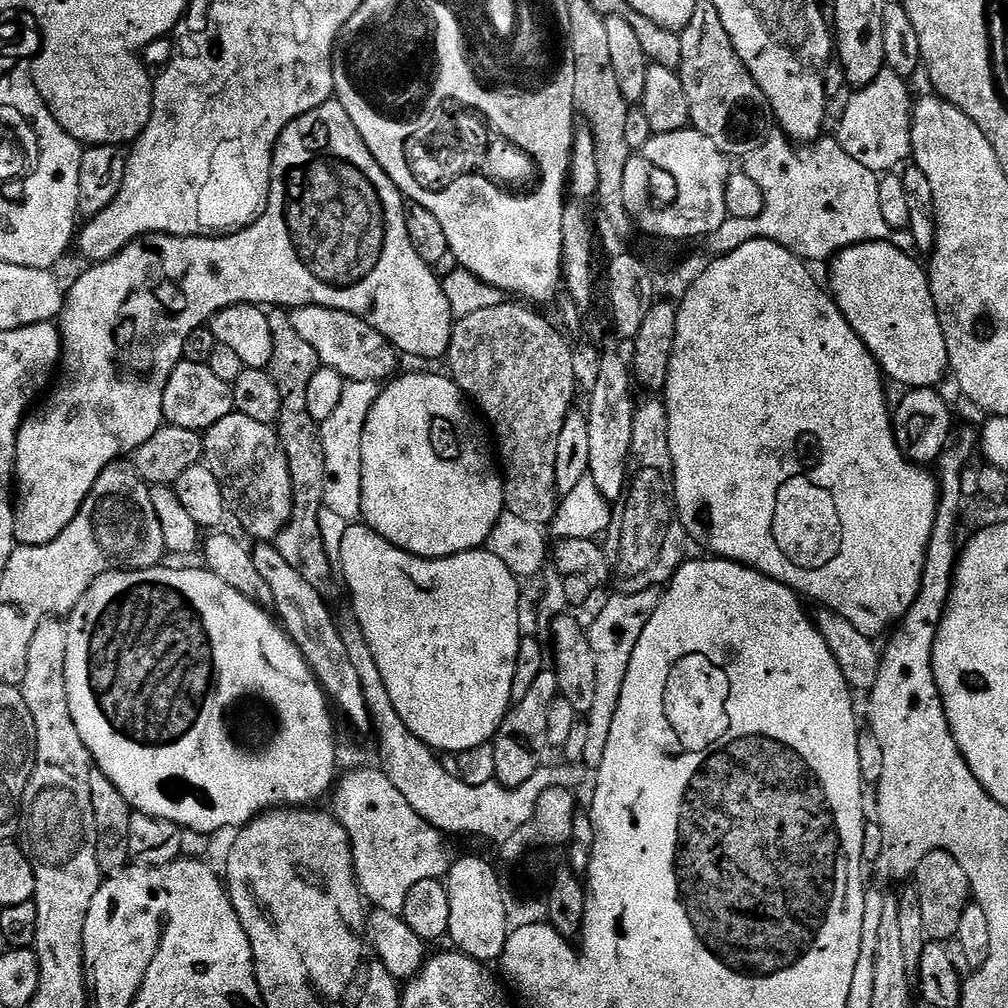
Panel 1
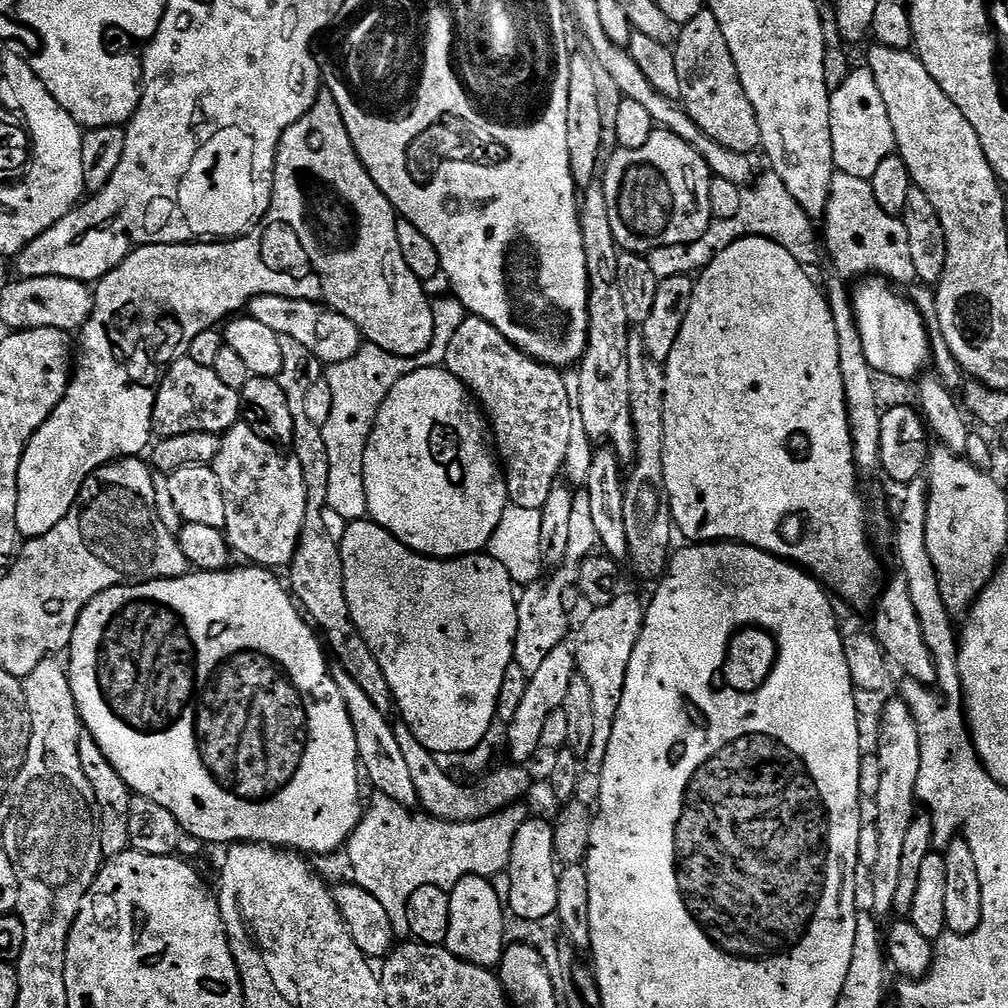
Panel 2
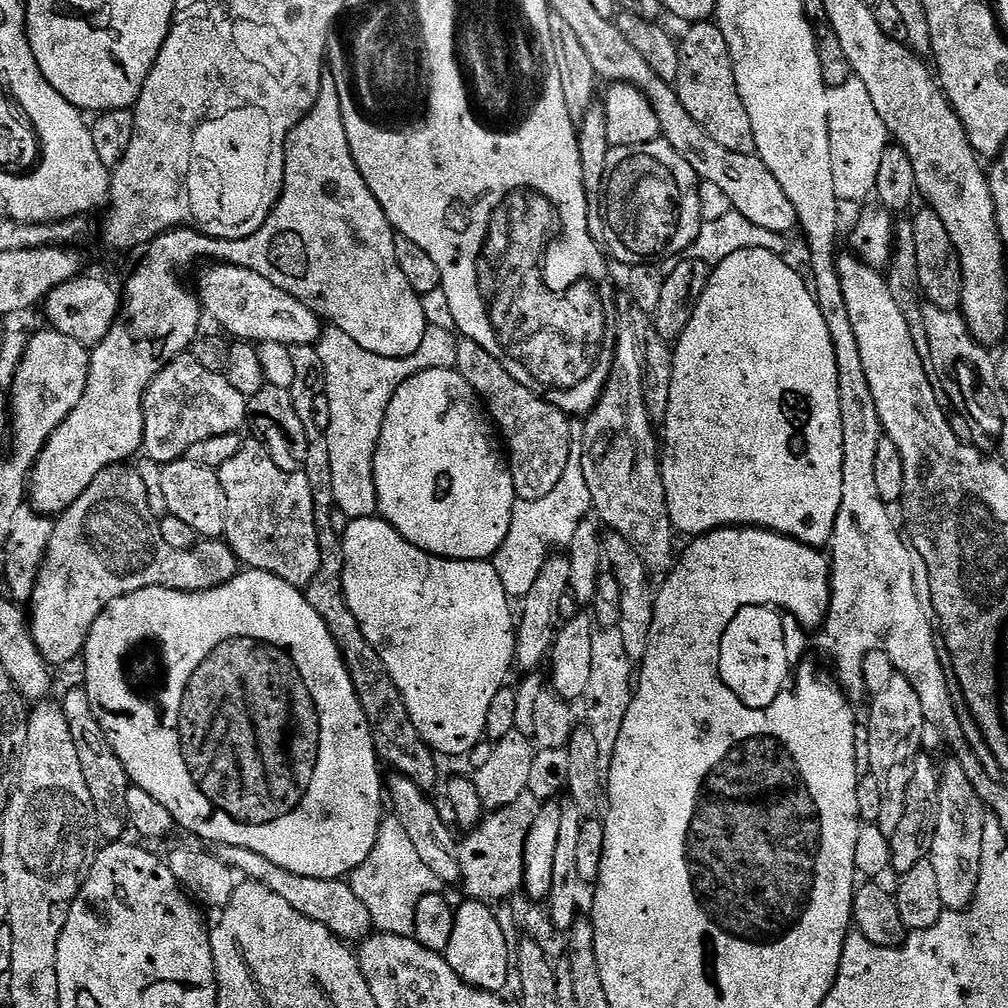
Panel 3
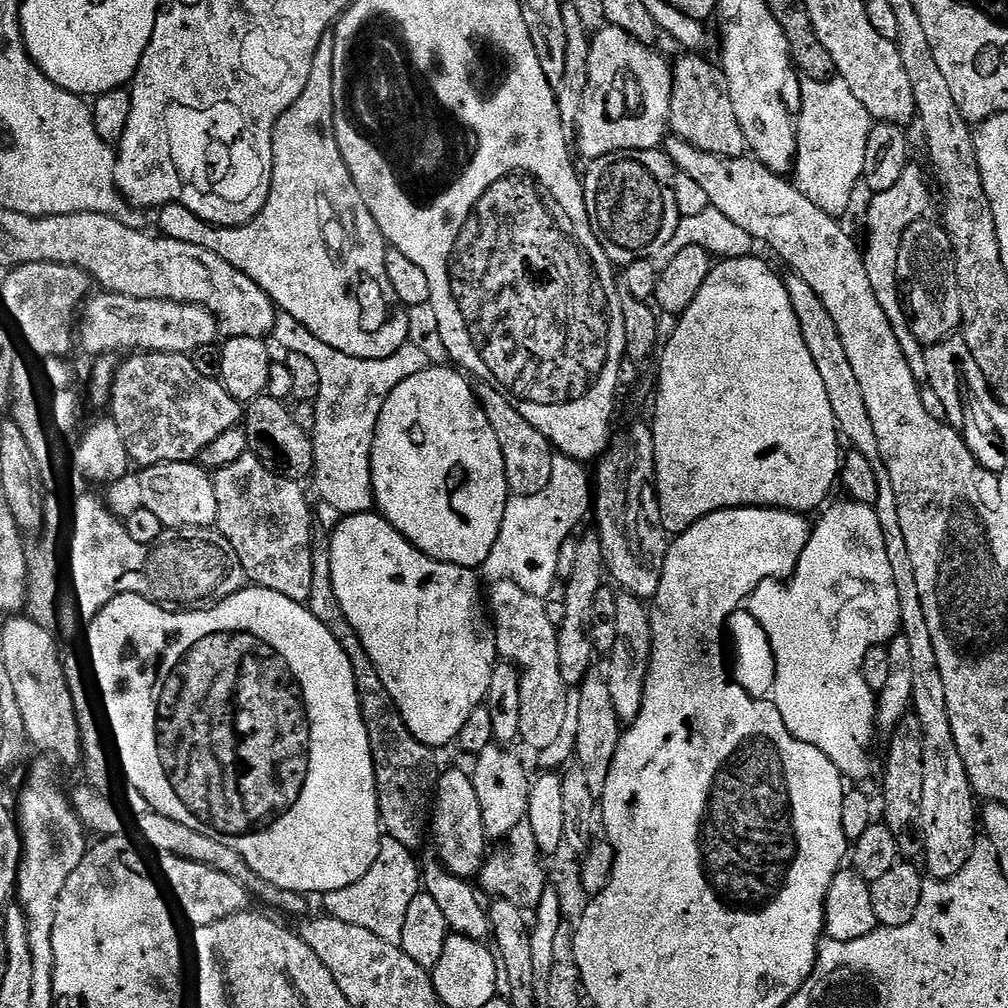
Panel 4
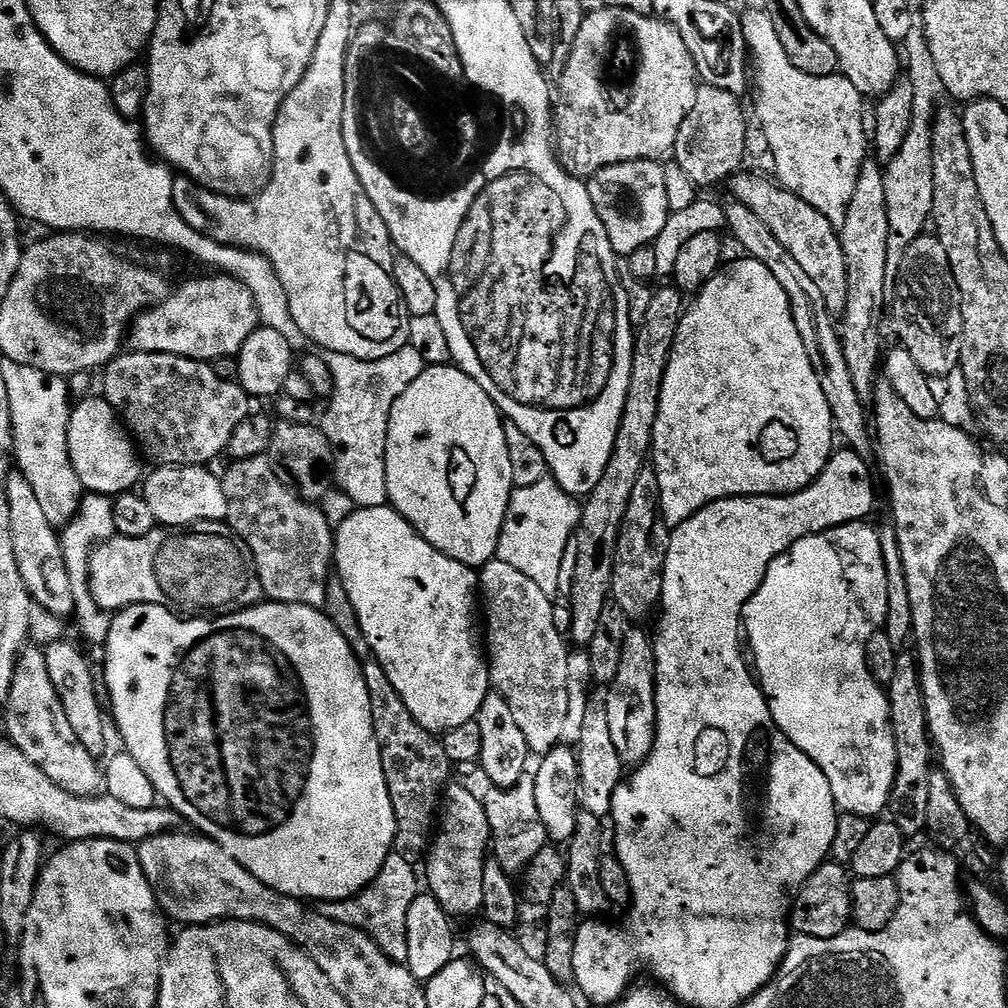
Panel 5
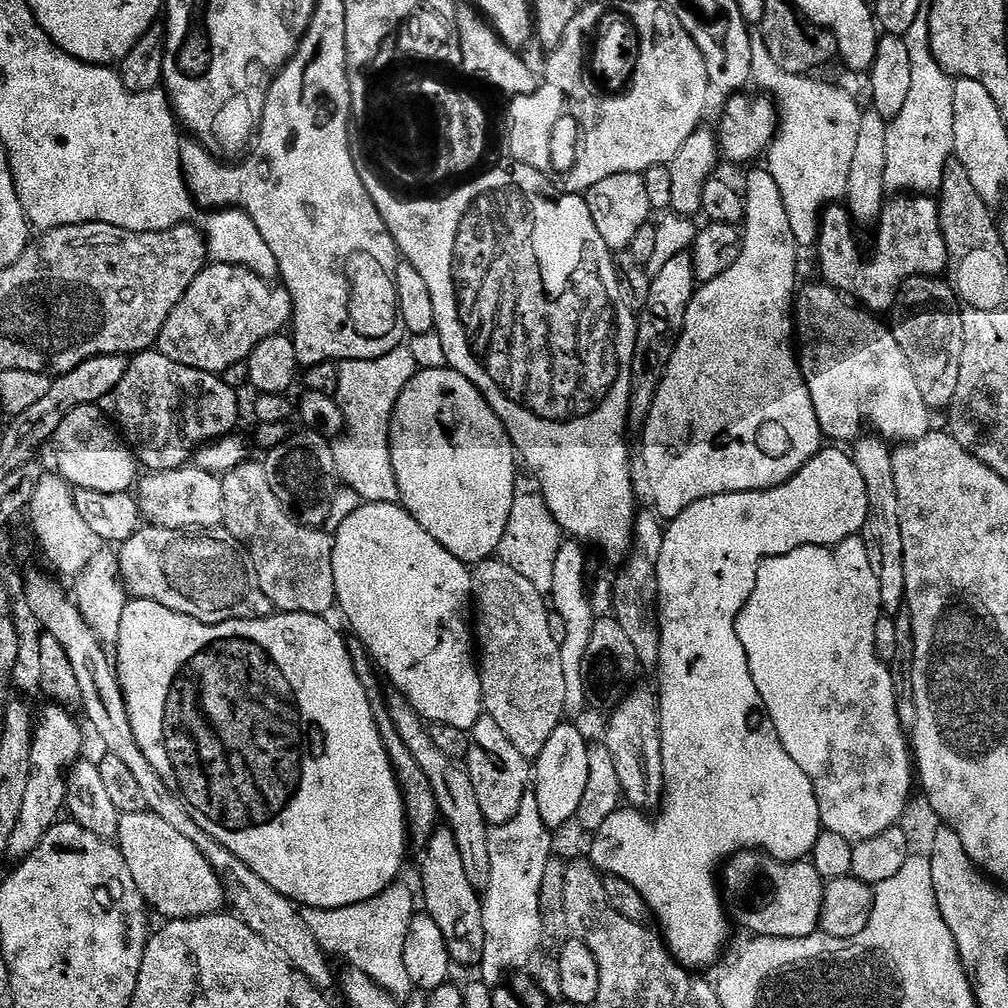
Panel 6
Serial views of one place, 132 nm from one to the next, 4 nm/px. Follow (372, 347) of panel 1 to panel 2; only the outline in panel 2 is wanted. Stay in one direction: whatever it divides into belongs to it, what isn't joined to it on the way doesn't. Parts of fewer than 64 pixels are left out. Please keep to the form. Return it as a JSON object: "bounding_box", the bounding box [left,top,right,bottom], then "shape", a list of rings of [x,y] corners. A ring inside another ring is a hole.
{"bounding_box":[246,296,362,366],"shape":[[[259,296],[252,300],[246,312],[258,322],[262,322],[262,326],[270,326],[270,330],[277,332],[280,337],[294,338],[294,342],[302,342],[302,346],[313,352],[325,366],[354,358],[362,347],[358,326],[350,322],[350,318],[346,318],[341,312],[329,310],[323,304],[315,304],[312,300],[295,300],[285,296]]]}

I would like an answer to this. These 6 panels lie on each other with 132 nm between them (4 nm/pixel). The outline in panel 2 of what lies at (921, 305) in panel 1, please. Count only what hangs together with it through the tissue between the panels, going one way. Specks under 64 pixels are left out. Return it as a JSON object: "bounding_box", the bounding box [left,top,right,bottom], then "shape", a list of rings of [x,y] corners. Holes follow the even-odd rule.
{"bounding_box":[854,278,933,381],"shape":[[[864,278],[857,284],[860,285],[854,288],[856,325],[862,334],[862,350],[866,350],[866,358],[873,373],[881,377],[893,376],[896,380],[915,381],[933,359],[932,344],[924,316],[907,295],[899,296],[896,293],[899,291],[887,279]]]}

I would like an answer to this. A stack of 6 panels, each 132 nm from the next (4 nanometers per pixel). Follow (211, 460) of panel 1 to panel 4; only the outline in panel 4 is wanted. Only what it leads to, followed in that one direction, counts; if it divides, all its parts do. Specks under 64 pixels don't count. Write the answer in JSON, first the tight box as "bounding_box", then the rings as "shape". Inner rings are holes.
{"bounding_box":[214,454,314,602],"shape":[[[247,454],[225,468],[214,472],[216,493],[218,494],[218,528],[226,539],[238,550],[242,566],[248,571],[251,583],[261,588],[269,588],[286,594],[291,600],[307,602],[314,578],[314,508],[308,505],[308,496],[299,479],[283,475],[273,470],[259,455]]]}

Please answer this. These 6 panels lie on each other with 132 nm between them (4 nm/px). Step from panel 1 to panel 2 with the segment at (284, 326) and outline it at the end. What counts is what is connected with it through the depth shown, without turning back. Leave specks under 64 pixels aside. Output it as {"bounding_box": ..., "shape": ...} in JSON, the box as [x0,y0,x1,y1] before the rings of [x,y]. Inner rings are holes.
{"bounding_box":[278,336,394,710],"shape":[[[281,336],[280,345],[282,370],[278,379],[282,390],[286,390],[286,398],[290,402],[290,414],[294,414],[294,455],[302,466],[302,478],[306,478],[308,495],[306,522],[290,565],[290,573],[292,572],[290,592],[315,625],[328,631],[328,636],[332,639],[332,648],[340,659],[337,660],[339,665],[348,671],[354,682],[358,682],[358,686],[362,686],[362,690],[366,690],[366,694],[370,694],[374,706],[388,710],[394,704],[392,691],[386,682],[386,674],[382,674],[382,666],[378,666],[370,646],[364,641],[363,636],[357,634],[356,623],[352,621],[350,606],[346,602],[340,545],[337,537],[328,533],[324,517],[324,510],[328,507],[326,490],[330,482],[330,458],[326,454],[326,442],[321,425],[310,422],[310,417],[306,415],[306,394],[310,394],[311,388],[325,375],[326,368],[313,352],[302,346],[302,342],[294,342],[294,338]]]}

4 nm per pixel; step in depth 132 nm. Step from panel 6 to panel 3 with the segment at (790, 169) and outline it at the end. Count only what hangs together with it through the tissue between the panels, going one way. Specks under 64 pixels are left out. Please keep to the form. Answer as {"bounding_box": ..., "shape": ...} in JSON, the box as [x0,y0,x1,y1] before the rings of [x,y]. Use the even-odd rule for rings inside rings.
{"bounding_box":[827,76,889,201],"shape":[[[855,76],[842,86],[829,89],[827,108],[830,130],[831,170],[839,201],[862,200],[875,193],[878,163],[889,145],[888,129],[878,116],[866,84]]]}

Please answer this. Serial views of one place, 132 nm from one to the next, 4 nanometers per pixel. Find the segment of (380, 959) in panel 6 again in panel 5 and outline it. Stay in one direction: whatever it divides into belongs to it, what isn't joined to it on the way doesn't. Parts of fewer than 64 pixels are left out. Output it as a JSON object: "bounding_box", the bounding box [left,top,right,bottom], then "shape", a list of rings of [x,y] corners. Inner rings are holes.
{"bounding_box":[319,854,422,962],"shape":[[[395,854],[386,858],[382,870],[356,896],[348,900],[329,900],[319,905],[319,912],[334,922],[362,930],[394,962],[407,962],[407,914],[422,884],[416,881],[417,869],[406,858]]]}

